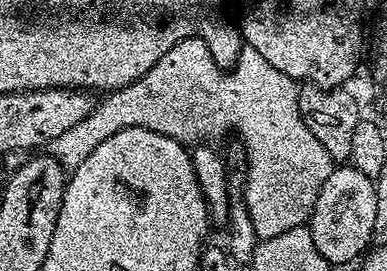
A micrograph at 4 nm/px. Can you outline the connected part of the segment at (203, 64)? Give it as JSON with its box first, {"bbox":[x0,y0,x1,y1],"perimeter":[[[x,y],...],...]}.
{"bbox":[47,38,335,239],"perimeter":[[[181,38],[175,47],[171,47],[171,51],[167,51],[167,55],[163,55],[163,59],[159,59],[159,63],[155,63],[155,67],[147,71],[147,75],[127,87],[106,92],[102,96],[105,98],[94,104],[87,119],[63,131],[59,139],[47,146],[47,153],[62,169],[72,171],[83,163],[83,159],[87,159],[87,155],[91,155],[91,151],[95,151],[95,147],[99,147],[99,143],[103,143],[103,139],[127,127],[147,127],[182,143],[213,143],[216,137],[238,133],[245,144],[244,203],[254,223],[255,235],[259,239],[281,235],[309,221],[319,191],[335,166],[331,155],[323,151],[323,143],[311,135],[307,123],[303,123],[303,115],[299,115],[298,88],[298,82],[271,67],[271,63],[267,63],[259,51],[245,47],[238,55],[238,61],[226,71],[216,65],[202,38]]]}

